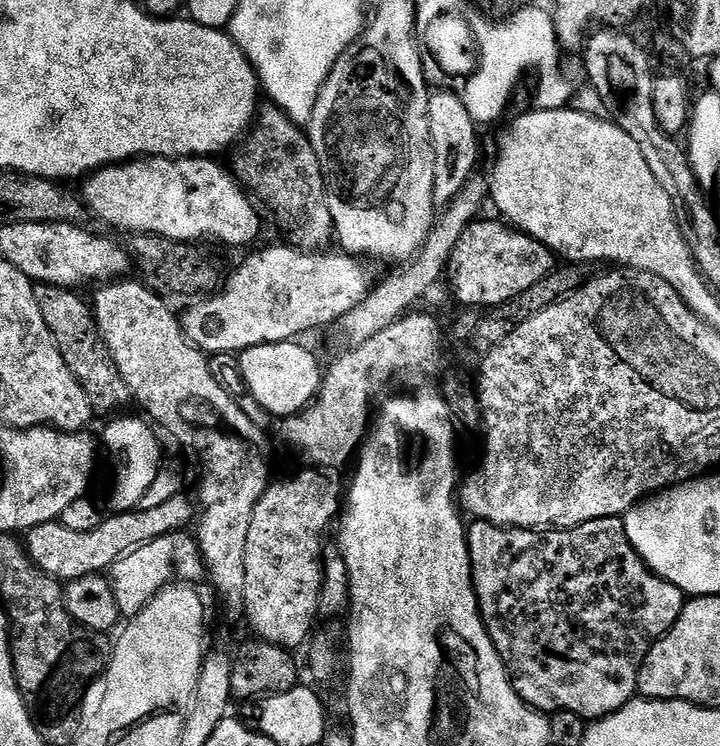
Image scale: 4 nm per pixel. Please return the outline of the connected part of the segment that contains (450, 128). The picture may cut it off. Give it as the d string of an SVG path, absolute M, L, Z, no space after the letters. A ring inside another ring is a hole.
M436 90L428 97L428 113L430 114L430 142L434 146L434 202L438 206L446 206L466 186L472 176L477 175L476 163L480 160L480 136L478 125L474 118L470 118L470 110L462 106L462 100L452 92Z

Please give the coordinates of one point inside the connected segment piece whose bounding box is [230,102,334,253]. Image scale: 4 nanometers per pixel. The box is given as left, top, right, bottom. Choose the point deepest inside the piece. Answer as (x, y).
(278, 166)

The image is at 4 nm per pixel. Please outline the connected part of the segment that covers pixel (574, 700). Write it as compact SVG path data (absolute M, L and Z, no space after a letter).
M621 517L598 518L594 522L579 524L577 528L559 530L533 530L530 528L502 528L485 520L473 519L467 525L468 552L472 556L472 584L476 587L476 598L480 601L480 617L484 619L486 630L502 658L514 690L536 711L545 714L573 712L586 722L603 720L605 716L622 710L622 706L637 695L636 683L640 668L656 643L678 622L686 603L686 593L668 580L663 580L645 564L636 553L624 529Z

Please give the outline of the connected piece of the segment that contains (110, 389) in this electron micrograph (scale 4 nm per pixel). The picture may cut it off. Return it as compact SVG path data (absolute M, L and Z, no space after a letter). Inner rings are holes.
M37 283L34 287L38 310L42 310L42 319L46 326L50 326L50 334L54 334L54 342L62 354L62 362L66 362L78 386L82 386L93 413L116 414L124 410L119 408L130 404L132 395L126 382L122 382L122 374L118 374L118 366L114 366L114 358L110 358L110 350L96 328L96 317L92 314L89 301L83 300L80 295L79 291L59 288L53 284Z

